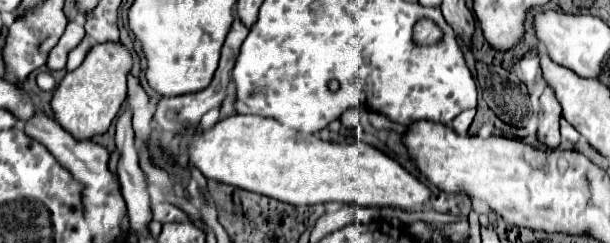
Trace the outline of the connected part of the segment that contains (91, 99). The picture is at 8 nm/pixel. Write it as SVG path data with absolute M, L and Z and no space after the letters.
M102 43L96 45L82 65L64 75L58 87L52 93L52 113L64 131L68 131L74 139L84 141L94 135L106 133L112 119L118 115L124 99L126 99L126 75L132 69L132 55L120 43Z

